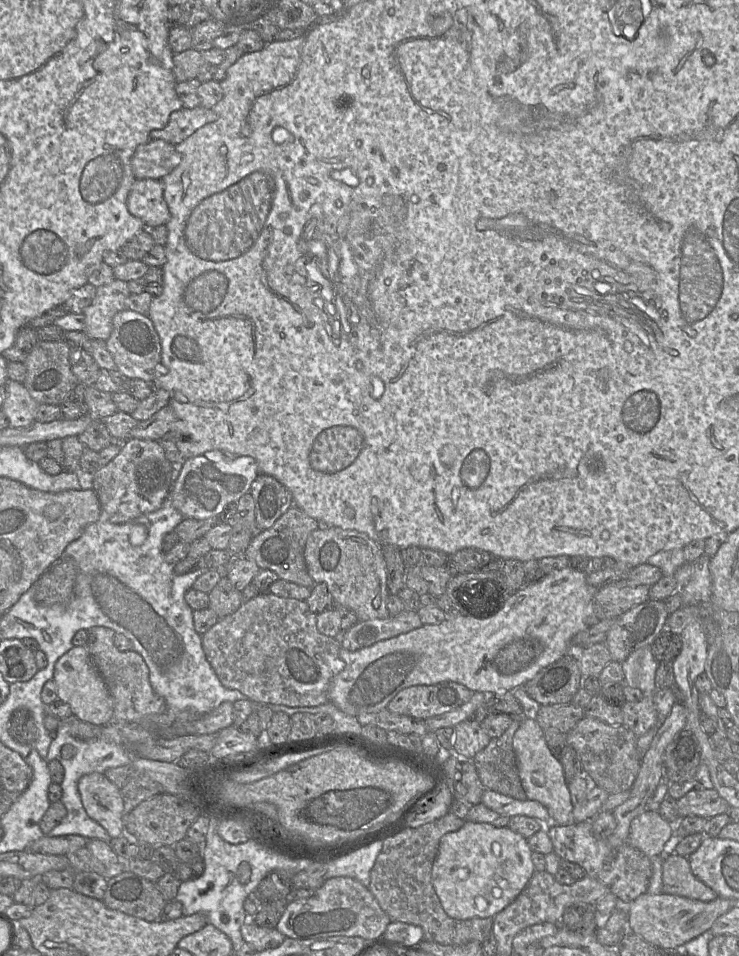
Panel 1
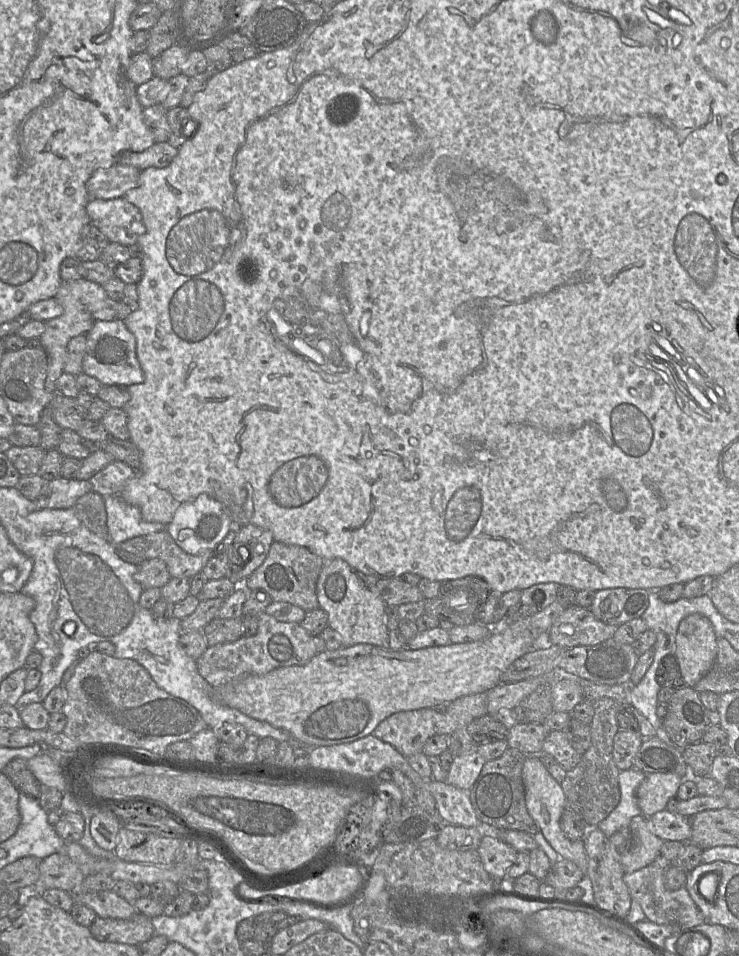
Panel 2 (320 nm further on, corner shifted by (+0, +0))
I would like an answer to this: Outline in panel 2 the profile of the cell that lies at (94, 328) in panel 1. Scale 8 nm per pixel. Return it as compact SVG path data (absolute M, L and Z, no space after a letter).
M84 278L63 282L60 286L54 298L62 305L63 314L45 321L45 331L39 337L39 344L48 355L48 375L45 382L47 391L56 392L57 380L64 372L69 341L90 331L95 323L94 314L103 305L107 297L105 290L99 283Z

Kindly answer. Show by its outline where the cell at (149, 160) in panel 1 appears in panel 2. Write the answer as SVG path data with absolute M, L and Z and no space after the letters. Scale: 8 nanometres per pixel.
M124 164L96 170L86 184L89 201L123 197L127 191L137 186L140 174L138 168Z

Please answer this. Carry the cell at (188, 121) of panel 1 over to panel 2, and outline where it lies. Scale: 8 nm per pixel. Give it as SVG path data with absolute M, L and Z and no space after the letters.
M167 141L154 143L142 152L123 152L119 157L118 164L130 165L145 170L148 167L167 167L177 156L178 149Z

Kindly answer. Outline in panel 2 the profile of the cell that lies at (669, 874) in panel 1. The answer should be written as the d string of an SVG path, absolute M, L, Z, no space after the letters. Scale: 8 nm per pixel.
M648 865L635 872L624 874L631 898L641 905L647 920L656 924L670 925L678 929L686 929L705 923L705 917L692 900L686 887L678 890L669 890L664 884L665 870L659 866Z

